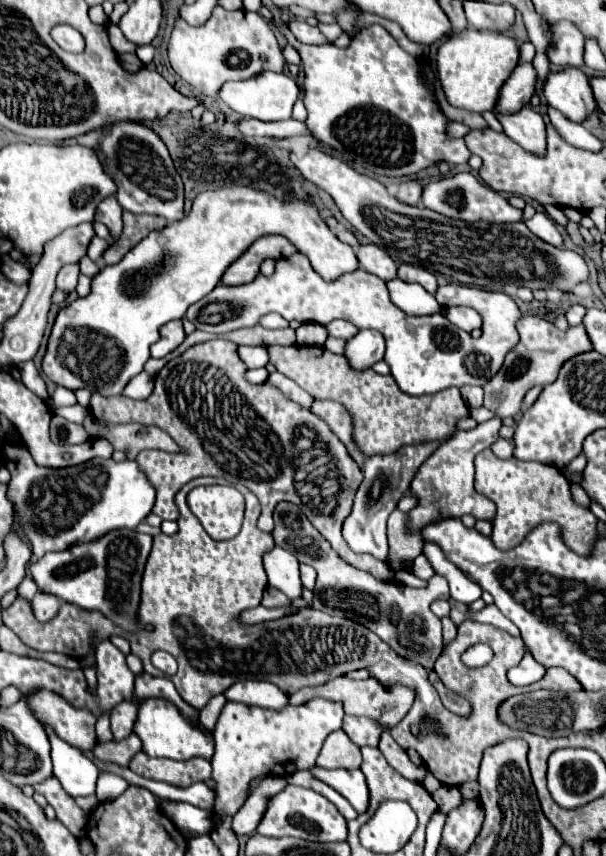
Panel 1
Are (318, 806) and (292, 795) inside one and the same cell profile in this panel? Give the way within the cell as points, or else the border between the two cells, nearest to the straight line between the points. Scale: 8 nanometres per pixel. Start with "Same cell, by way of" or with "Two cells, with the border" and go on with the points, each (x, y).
Same cell, by way of (308, 808)

